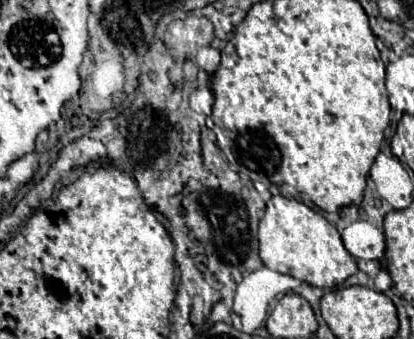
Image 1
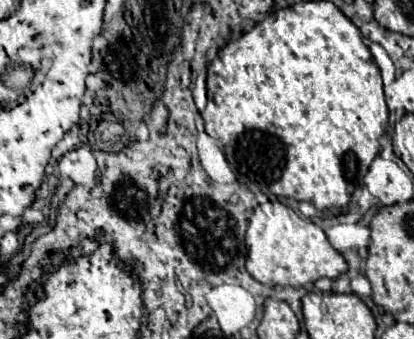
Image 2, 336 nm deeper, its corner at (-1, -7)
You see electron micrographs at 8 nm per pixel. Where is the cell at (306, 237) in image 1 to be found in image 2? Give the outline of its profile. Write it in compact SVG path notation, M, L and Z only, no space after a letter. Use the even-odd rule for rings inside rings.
M264 203L254 209L246 231L246 247L248 273L264 283L264 285L290 285L304 287L306 283L314 283L320 277L336 279L348 271L348 263L344 257L328 243L326 233L314 225L310 219L300 217L290 207L276 203Z

